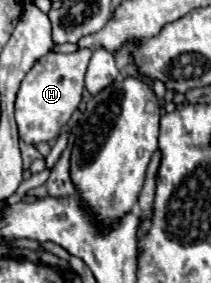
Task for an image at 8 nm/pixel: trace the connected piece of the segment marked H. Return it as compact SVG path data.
M80 49L68 55L52 51L36 61L36 65L26 73L16 97L16 125L24 143L38 145L44 141L54 141L60 135L60 129L68 123L68 119L80 105L84 91L84 73L90 55L90 49Z

